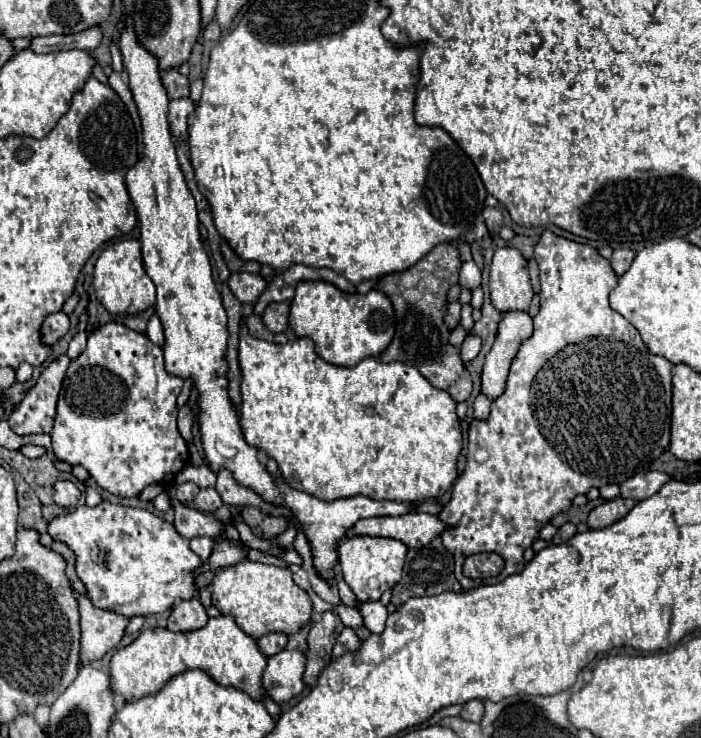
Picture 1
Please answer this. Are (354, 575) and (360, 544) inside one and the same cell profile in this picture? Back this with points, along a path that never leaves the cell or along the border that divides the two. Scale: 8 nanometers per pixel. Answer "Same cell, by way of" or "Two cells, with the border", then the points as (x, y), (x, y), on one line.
Same cell, by way of (364, 561)

